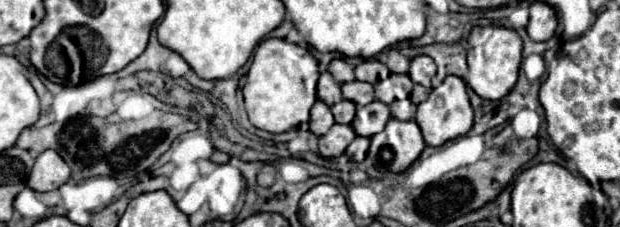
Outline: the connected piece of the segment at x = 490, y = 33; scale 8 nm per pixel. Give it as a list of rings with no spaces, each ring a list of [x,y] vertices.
[[[485,26],[473,28],[469,34],[469,50],[467,50],[467,66],[469,76],[467,84],[485,100],[501,100],[511,92],[517,82],[521,64],[521,38],[515,30],[503,26]]]

